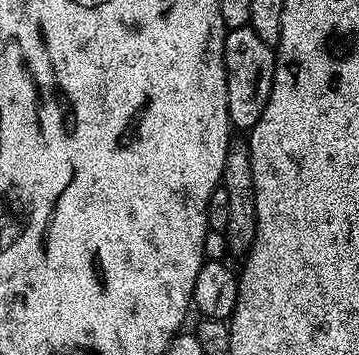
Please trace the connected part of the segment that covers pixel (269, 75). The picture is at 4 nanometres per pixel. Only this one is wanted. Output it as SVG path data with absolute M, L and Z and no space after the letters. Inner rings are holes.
M244 27L228 32L223 58L227 64L227 98L231 124L236 130L249 131L261 119L271 98L275 82L276 50L264 43L254 29Z

